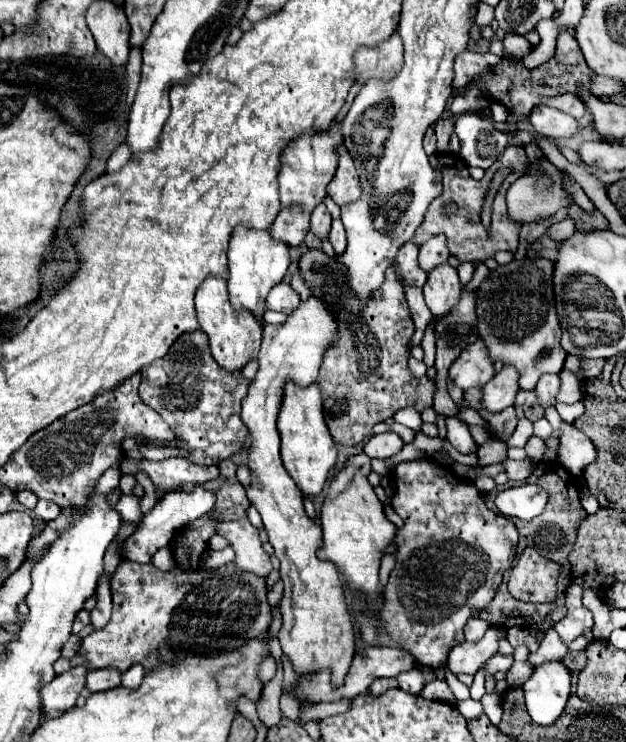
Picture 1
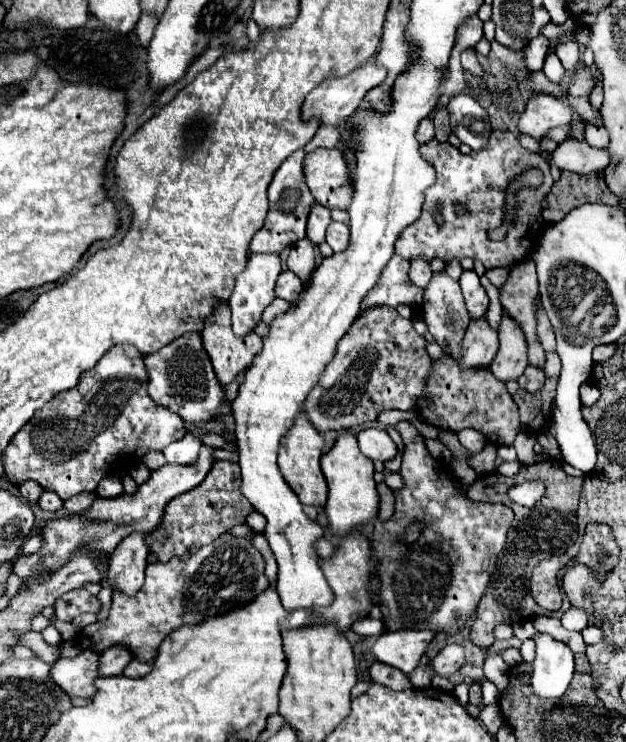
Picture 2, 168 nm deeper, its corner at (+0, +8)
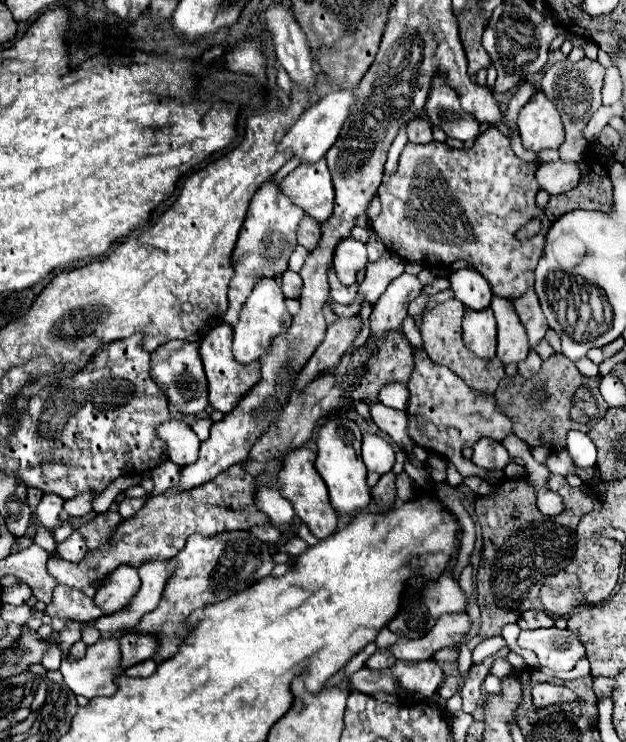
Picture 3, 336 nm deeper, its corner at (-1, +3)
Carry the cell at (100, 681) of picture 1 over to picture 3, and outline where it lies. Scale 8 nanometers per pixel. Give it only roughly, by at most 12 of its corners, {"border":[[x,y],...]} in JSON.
{"border":[[127,633],[119,639],[121,669],[157,653],[151,635]]}

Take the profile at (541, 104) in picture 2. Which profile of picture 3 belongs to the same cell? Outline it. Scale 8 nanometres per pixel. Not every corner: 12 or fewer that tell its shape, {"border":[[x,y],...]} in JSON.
{"border":[[541,91],[519,113],[529,151],[565,141],[561,115]]}

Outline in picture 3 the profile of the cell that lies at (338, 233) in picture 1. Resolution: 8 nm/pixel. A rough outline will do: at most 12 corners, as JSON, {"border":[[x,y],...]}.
{"border":[[345,237],[337,243],[333,265],[343,285],[357,281],[367,265],[361,241]]}

